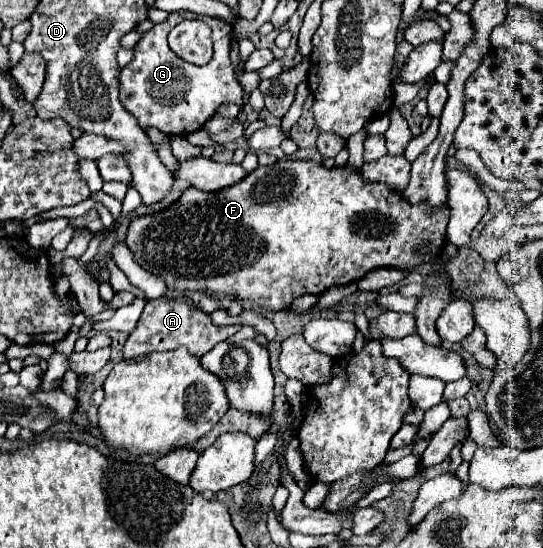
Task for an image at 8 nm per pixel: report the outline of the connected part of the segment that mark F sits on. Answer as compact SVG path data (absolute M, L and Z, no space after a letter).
M276 161L270 167L258 167L256 171L252 171L246 179L242 179L240 183L236 183L234 187L222 189L218 193L204 193L198 191L194 187L186 189L184 195L180 197L180 201L176 201L172 207L164 209L162 213L156 215L144 215L144 217L136 217L130 223L128 229L128 237L126 237L126 245L130 247L130 251L134 253L134 261L144 267L146 271L160 275L166 285L168 285L168 299L186 299L182 295L184 289L192 289L192 291L212 291L212 293L226 293L226 295L234 295L238 299L250 299L266 309L288 309L292 305L292 301L296 297L302 295L320 295L326 289L334 287L334 285L348 285L354 283L358 279L362 279L366 273L370 273L372 269L378 267L392 267L392 269L400 269L400 271L412 271L414 267L426 263L426 257L418 257L418 253L414 253L414 249L418 249L418 245L422 245L422 241L430 241L430 245L442 245L442 241L446 241L446 225L448 225L448 217L450 217L450 209L446 207L446 213L442 213L442 209L438 209L438 213L434 213L434 209L426 209L426 205L410 205L410 201L404 199L402 205L402 193L396 193L394 189L390 189L388 185L382 183L364 183L360 171L354 171L350 167L332 167L326 169L324 165L316 163L316 161Z

